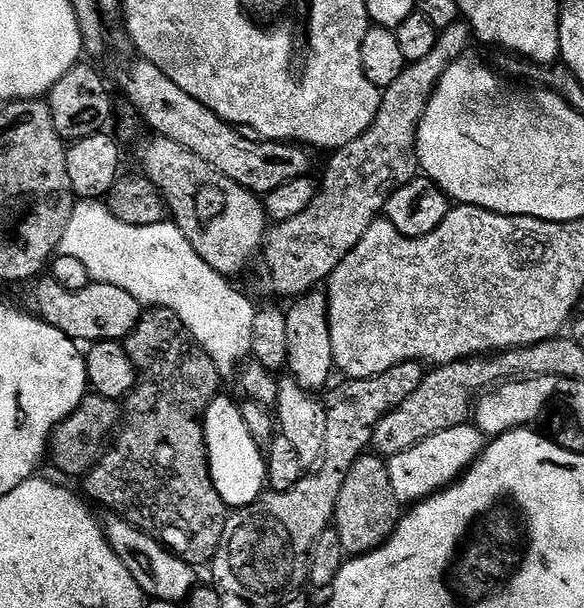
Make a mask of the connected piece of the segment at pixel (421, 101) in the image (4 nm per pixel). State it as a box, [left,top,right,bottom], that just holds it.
[261,23,473,299]

